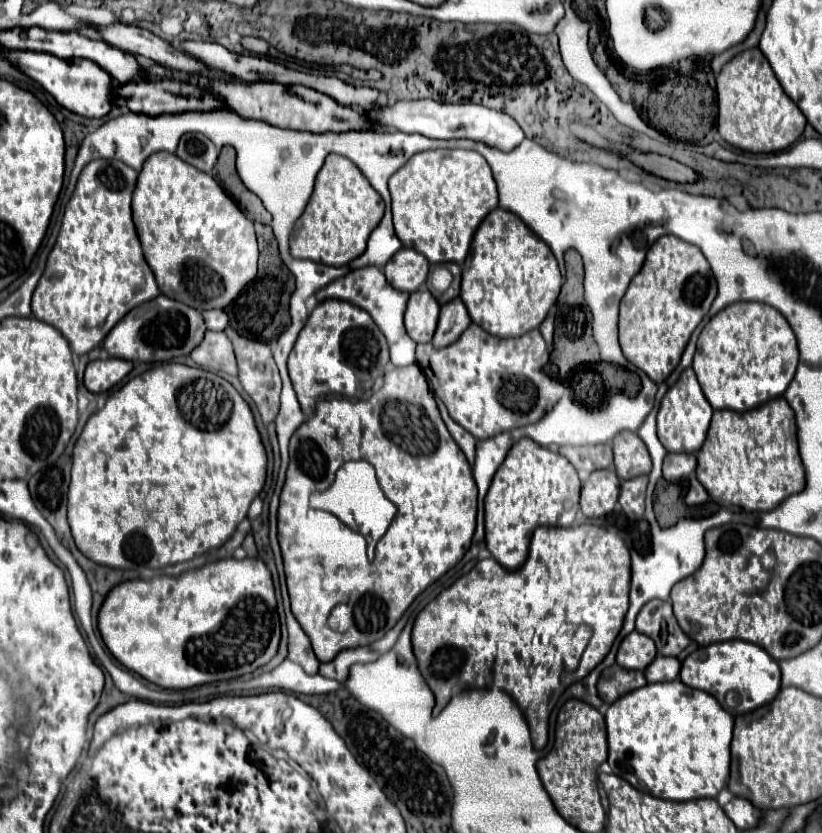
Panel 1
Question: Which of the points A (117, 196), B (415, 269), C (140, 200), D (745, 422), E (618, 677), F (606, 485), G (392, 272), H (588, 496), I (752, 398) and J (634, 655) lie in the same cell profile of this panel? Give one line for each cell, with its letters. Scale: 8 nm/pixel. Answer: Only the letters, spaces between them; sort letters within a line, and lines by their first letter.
A
B G
C
D
E
F H
I
J

